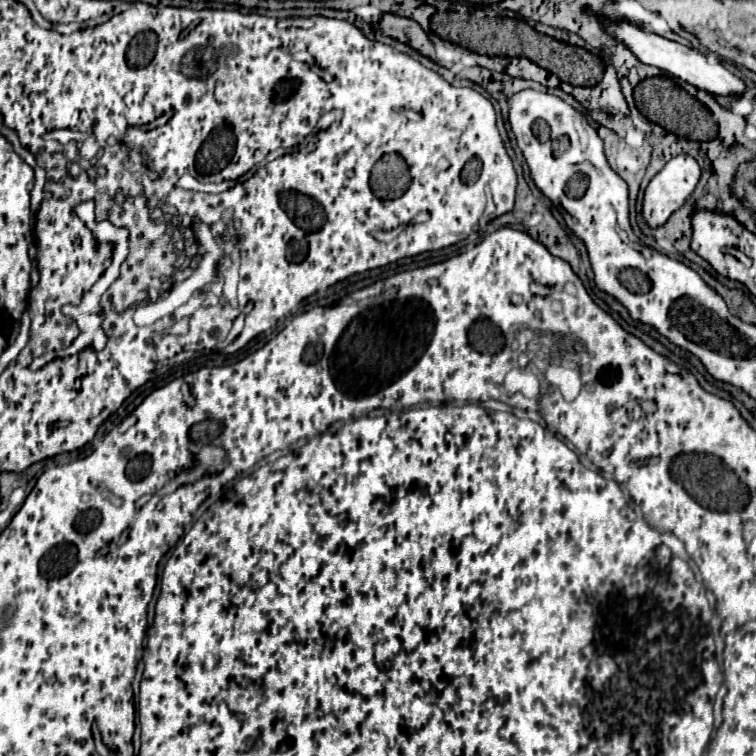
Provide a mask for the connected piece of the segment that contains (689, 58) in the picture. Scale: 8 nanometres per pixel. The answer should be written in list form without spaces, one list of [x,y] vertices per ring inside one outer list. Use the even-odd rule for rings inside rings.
[[[606,22],[606,28],[610,34],[614,34],[624,46],[628,46],[632,50],[632,54],[644,62],[644,64],[650,64],[650,66],[656,66],[672,76],[676,76],[678,80],[682,82],[688,82],[700,90],[706,90],[714,96],[742,96],[746,92],[746,84],[742,78],[738,78],[736,74],[732,74],[722,62],[718,60],[712,60],[688,46],[682,46],[678,42],[672,42],[672,40],[666,40],[658,34],[652,34],[652,32],[646,32],[634,24],[628,24],[628,22],[616,22],[616,24],[610,24]]]

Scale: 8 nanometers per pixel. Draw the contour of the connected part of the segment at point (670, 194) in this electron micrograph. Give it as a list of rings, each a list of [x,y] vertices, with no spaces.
[[[680,154],[666,162],[666,166],[652,178],[644,194],[644,220],[656,228],[666,224],[670,214],[678,210],[694,192],[698,182],[700,166],[688,156]]]

